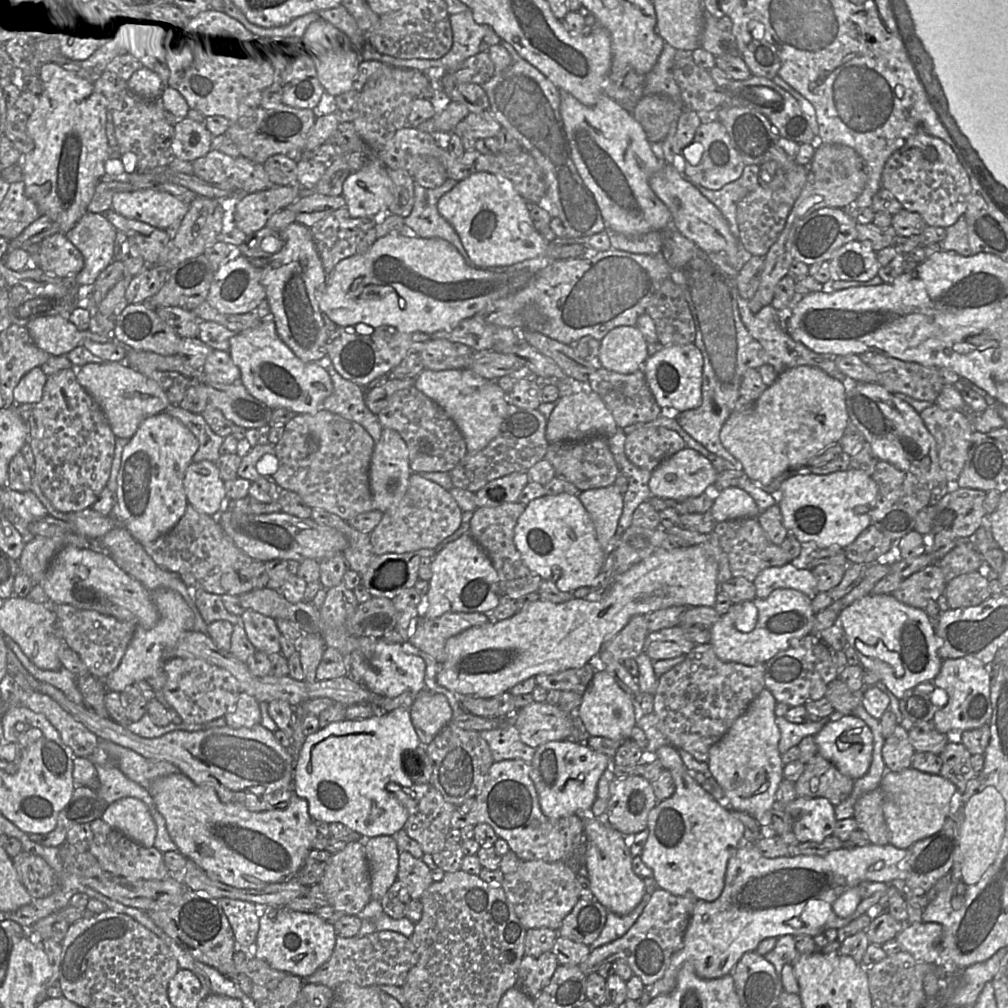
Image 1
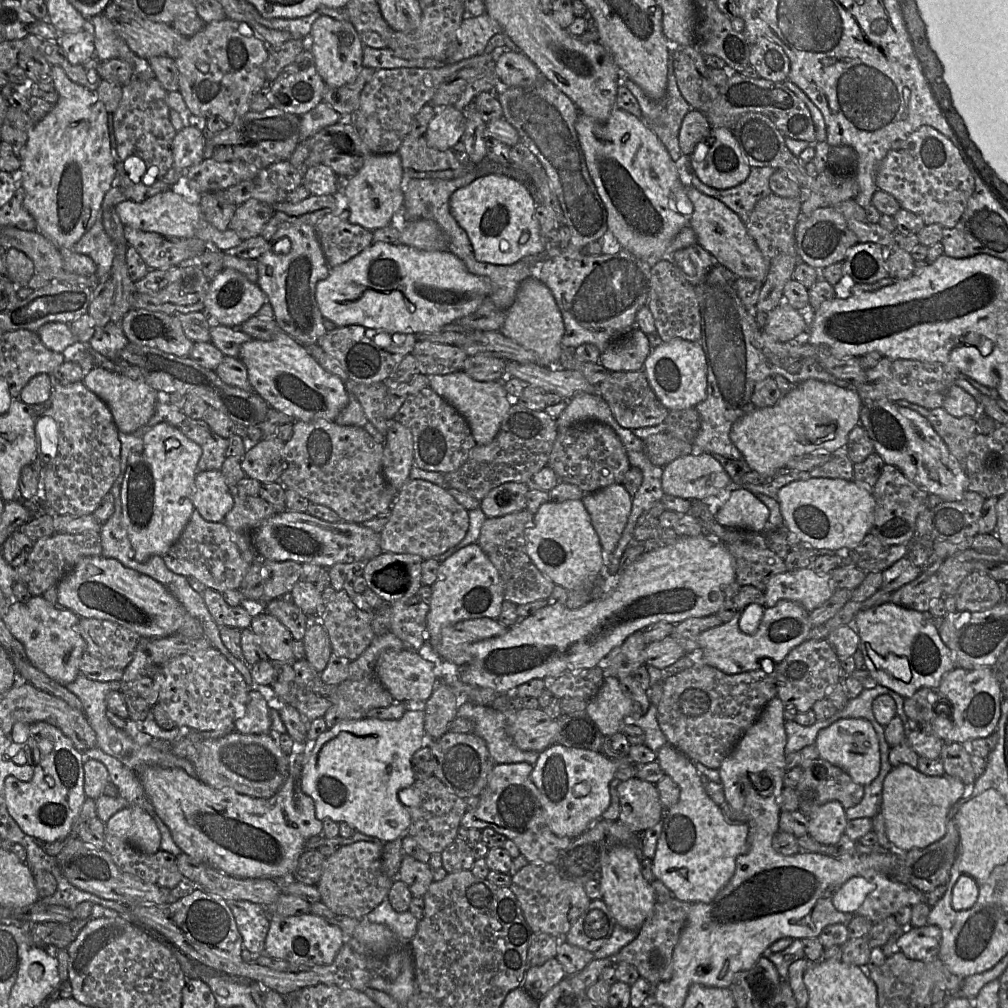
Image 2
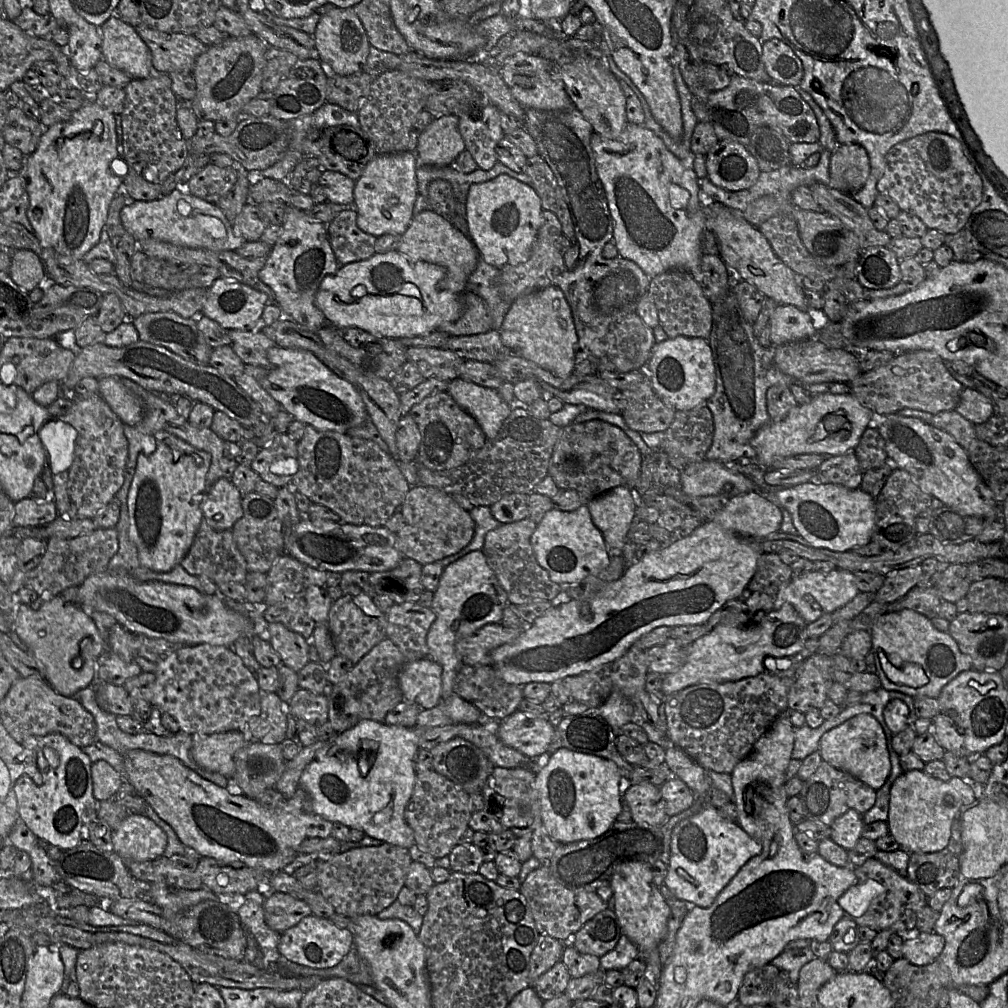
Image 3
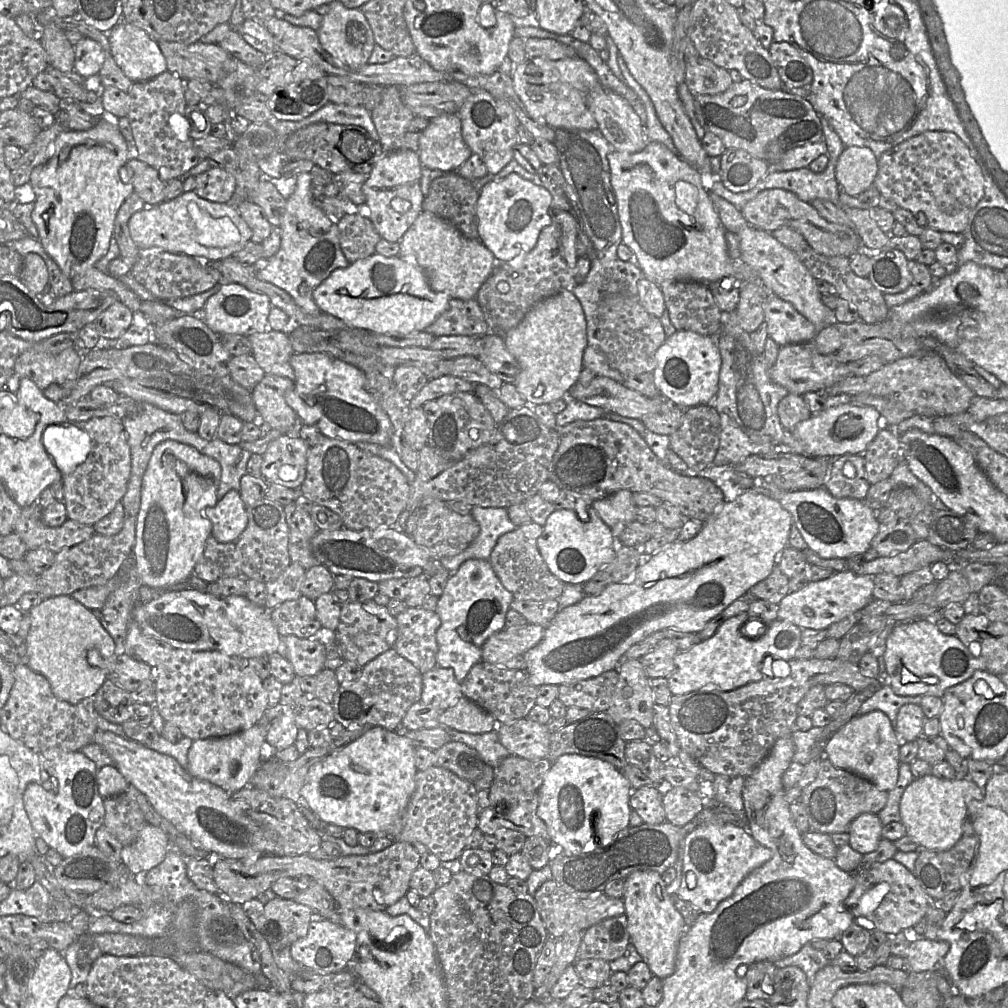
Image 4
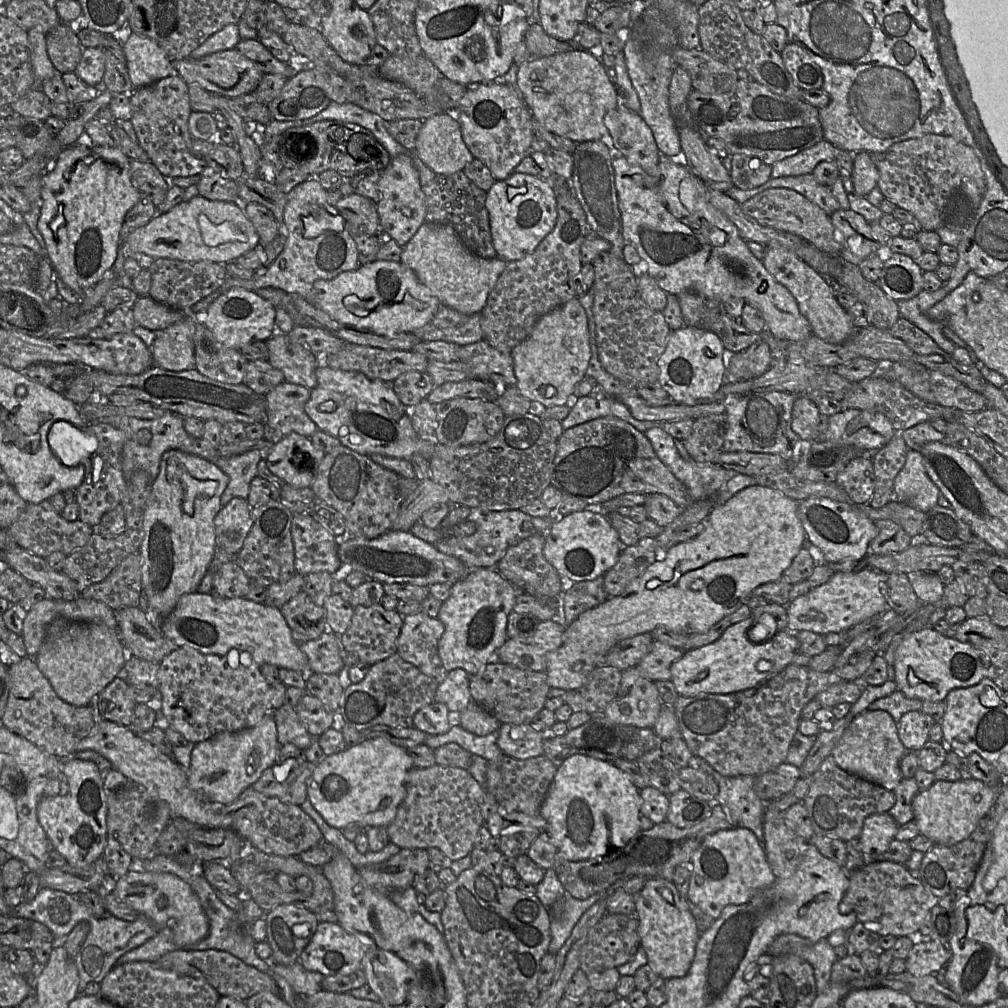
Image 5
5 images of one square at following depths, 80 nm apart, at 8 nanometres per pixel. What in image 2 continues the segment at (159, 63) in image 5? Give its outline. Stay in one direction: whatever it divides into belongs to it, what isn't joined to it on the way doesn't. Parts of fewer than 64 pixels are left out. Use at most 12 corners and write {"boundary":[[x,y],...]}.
{"boundary":[[103,13],[89,19],[100,62],[139,58]]}

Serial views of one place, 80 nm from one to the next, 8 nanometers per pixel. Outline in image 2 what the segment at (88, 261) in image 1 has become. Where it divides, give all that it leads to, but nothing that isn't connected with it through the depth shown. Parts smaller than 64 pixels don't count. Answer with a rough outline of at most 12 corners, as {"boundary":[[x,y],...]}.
{"boundary":[[98,219],[72,249],[90,257],[95,278],[111,276],[114,246]]}

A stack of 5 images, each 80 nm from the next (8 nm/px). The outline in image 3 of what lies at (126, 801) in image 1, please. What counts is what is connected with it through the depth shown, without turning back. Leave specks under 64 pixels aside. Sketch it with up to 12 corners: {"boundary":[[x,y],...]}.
{"boundary":[[129,814],[112,831],[124,860],[154,860],[167,837],[146,816]]}

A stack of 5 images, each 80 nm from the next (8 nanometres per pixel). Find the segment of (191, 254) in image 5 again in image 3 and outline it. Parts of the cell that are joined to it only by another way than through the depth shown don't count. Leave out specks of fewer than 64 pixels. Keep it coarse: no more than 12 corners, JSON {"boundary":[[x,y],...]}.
{"boundary":[[175,189],[131,202],[136,240],[235,252],[246,242],[216,204]]}

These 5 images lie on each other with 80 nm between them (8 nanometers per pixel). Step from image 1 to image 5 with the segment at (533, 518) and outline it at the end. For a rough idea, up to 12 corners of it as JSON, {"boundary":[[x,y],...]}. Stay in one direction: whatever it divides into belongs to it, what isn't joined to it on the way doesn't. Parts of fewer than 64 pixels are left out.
{"boundary":[[604,514],[554,522],[543,554],[561,578],[591,581],[624,545]]}

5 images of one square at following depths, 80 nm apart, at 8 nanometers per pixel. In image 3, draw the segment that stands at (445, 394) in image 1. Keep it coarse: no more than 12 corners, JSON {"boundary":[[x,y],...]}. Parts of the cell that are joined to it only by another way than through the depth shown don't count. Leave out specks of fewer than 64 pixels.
{"boundary":[[459,377],[447,393],[487,440],[512,409],[497,390]]}

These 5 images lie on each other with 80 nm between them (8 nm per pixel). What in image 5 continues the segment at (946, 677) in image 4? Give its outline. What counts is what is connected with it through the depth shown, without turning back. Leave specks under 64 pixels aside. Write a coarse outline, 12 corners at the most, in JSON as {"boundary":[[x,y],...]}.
{"boundary":[[931,626],[895,651],[897,690],[944,701],[1000,673],[981,650]]}

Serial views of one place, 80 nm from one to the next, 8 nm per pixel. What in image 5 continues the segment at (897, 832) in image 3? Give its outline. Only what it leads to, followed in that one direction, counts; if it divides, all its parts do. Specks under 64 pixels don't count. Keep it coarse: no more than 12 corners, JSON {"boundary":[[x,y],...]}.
{"boundary":[[966,775],[914,797],[913,820],[935,845],[968,838],[1001,787]]}

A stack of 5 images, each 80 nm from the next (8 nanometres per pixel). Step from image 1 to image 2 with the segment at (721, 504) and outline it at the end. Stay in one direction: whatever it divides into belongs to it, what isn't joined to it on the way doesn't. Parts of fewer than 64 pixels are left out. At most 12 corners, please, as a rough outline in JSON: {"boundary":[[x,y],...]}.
{"boundary":[[735,489],[716,514],[726,528],[766,533],[769,509]]}

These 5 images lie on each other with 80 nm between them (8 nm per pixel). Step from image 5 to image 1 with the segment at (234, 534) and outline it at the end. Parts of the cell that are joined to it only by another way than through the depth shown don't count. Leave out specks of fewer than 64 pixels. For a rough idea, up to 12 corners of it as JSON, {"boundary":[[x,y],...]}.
{"boundary":[[211,461],[184,473],[188,503],[217,517],[225,507],[224,480]]}

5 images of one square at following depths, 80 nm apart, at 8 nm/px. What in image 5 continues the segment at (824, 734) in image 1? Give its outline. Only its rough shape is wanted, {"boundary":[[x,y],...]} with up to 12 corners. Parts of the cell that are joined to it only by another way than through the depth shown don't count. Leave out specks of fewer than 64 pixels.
{"boundary":[[867,710],[831,756],[843,770],[894,791],[907,749],[897,723]]}

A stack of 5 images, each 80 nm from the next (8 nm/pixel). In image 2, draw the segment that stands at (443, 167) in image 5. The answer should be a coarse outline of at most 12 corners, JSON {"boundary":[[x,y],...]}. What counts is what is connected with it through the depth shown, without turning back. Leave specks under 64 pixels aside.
{"boundary":[[436,109],[425,139],[430,147],[451,150],[462,139],[464,113]]}

